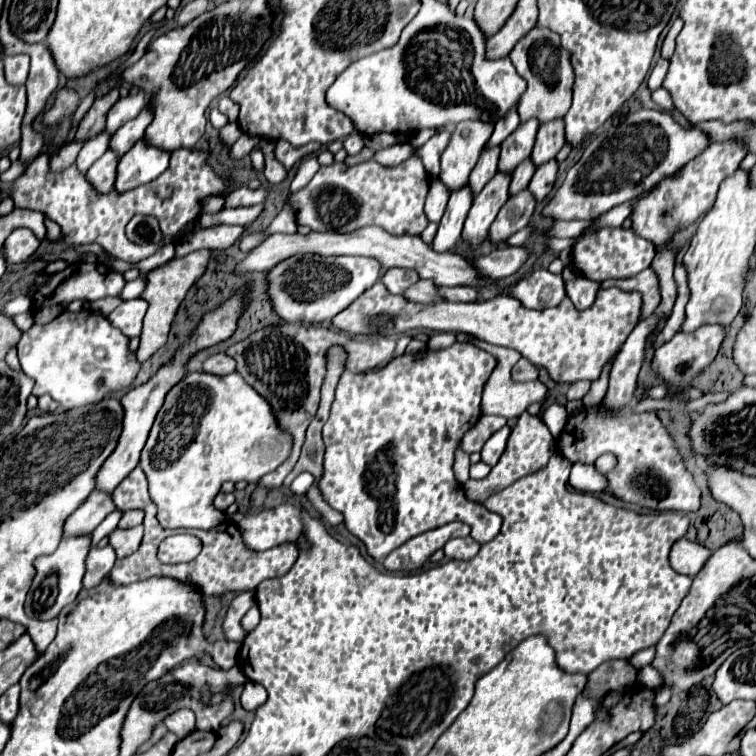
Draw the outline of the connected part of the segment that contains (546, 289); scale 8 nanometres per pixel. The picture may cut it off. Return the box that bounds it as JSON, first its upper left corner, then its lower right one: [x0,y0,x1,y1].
[506,269,566,309]

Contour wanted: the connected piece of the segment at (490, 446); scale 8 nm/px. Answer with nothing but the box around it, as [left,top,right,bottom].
[480,425,510,467]

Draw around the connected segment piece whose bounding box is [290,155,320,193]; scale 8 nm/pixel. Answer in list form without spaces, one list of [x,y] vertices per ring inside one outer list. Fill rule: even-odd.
[[[316,155],[302,159],[302,161],[300,161],[300,165],[298,165],[298,171],[296,171],[296,177],[292,179],[290,191],[294,193],[294,191],[302,189],[306,183],[310,183],[310,179],[316,175],[316,171],[318,171],[318,169],[320,169],[320,165],[318,165],[318,161],[316,161]]]

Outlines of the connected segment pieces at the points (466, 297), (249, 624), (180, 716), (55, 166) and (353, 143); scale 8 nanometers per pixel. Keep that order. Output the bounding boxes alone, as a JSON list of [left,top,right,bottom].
[[440,287,478,303],[242,605,260,633],[162,707,196,739],[50,141,84,171],[344,133,364,155]]

